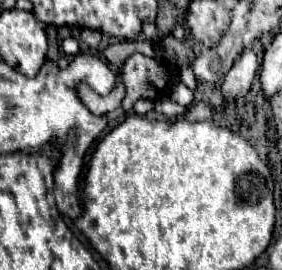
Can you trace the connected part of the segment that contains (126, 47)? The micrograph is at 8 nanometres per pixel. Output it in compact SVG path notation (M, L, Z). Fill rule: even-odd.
M127 40L127 42L109 44L109 46L103 50L105 58L107 58L113 66L117 66L117 68L121 68L121 64L123 64L133 52L141 52L141 54L147 54L147 56L153 56L153 58L161 60L161 56L153 50L153 46L151 46L149 42L141 42L141 40Z

